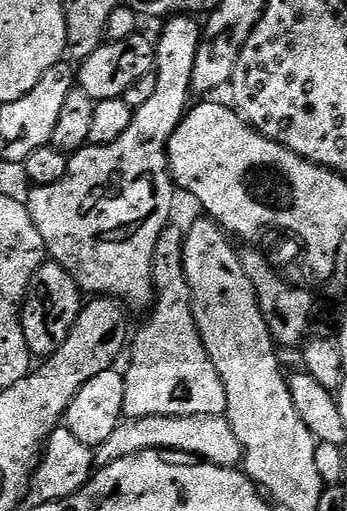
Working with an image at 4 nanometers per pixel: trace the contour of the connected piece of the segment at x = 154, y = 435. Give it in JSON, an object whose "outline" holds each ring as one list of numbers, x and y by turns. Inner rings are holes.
{"outline":[[197,415,196,417,174,418,156,417,126,421,118,426,116,433,104,441,94,452,94,462,109,465,129,455,138,455,142,451,183,451,186,455,198,455,199,460,214,467,237,468,243,462,242,446,232,433,232,425,221,415]]}

